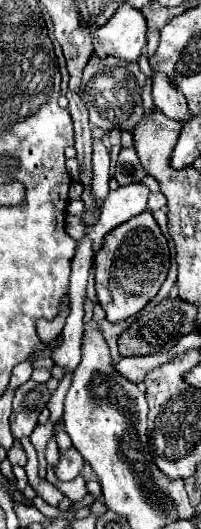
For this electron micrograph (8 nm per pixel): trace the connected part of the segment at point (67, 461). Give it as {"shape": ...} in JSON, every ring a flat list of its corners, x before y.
{"shape":[[68,448,66,452,60,452,58,462,54,464,54,474,58,480,74,480,82,470,84,458,76,452,76,448]]}

